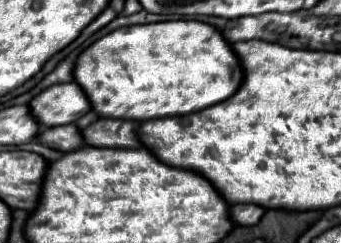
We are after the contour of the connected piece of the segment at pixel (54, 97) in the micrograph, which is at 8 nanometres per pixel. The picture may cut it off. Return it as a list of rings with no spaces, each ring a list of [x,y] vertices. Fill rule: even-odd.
[[[55,84],[29,102],[33,118],[41,126],[73,124],[91,110],[91,104],[79,84]],[[57,120],[57,122],[55,122]],[[61,120],[61,122],[59,122]]]

